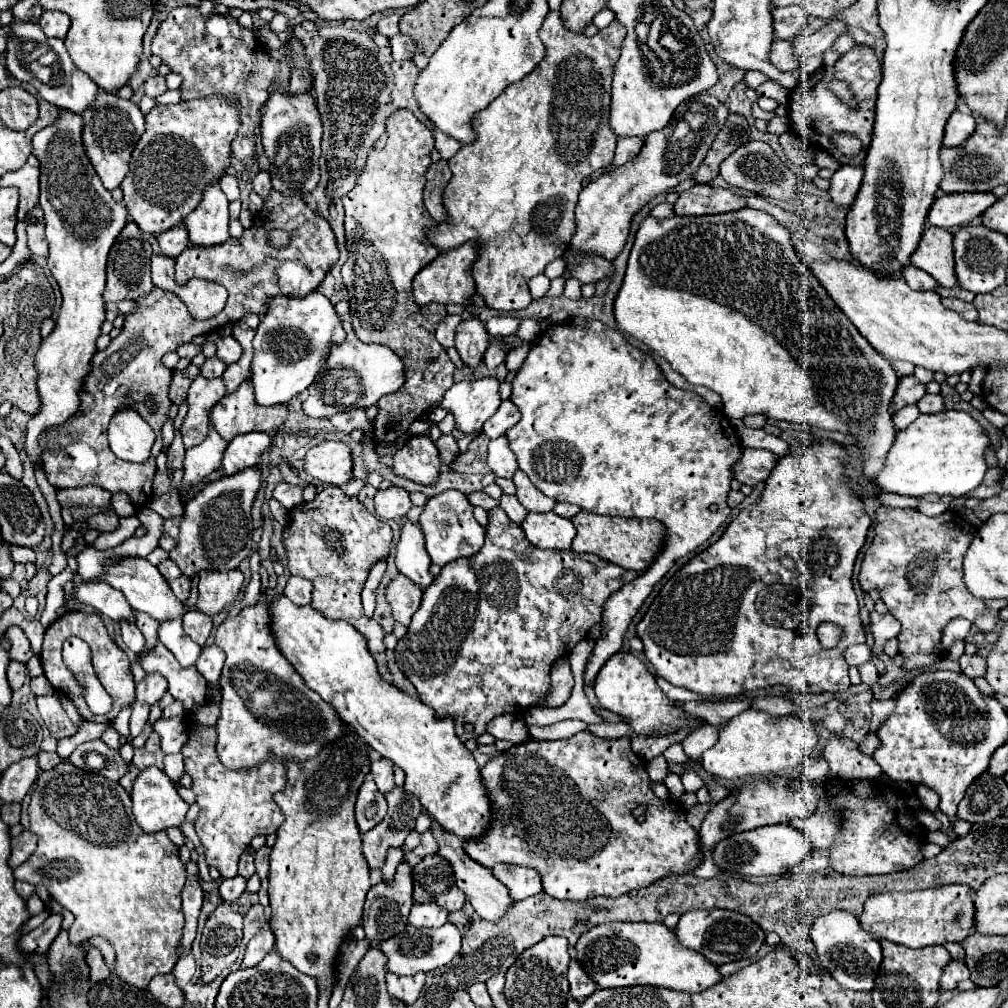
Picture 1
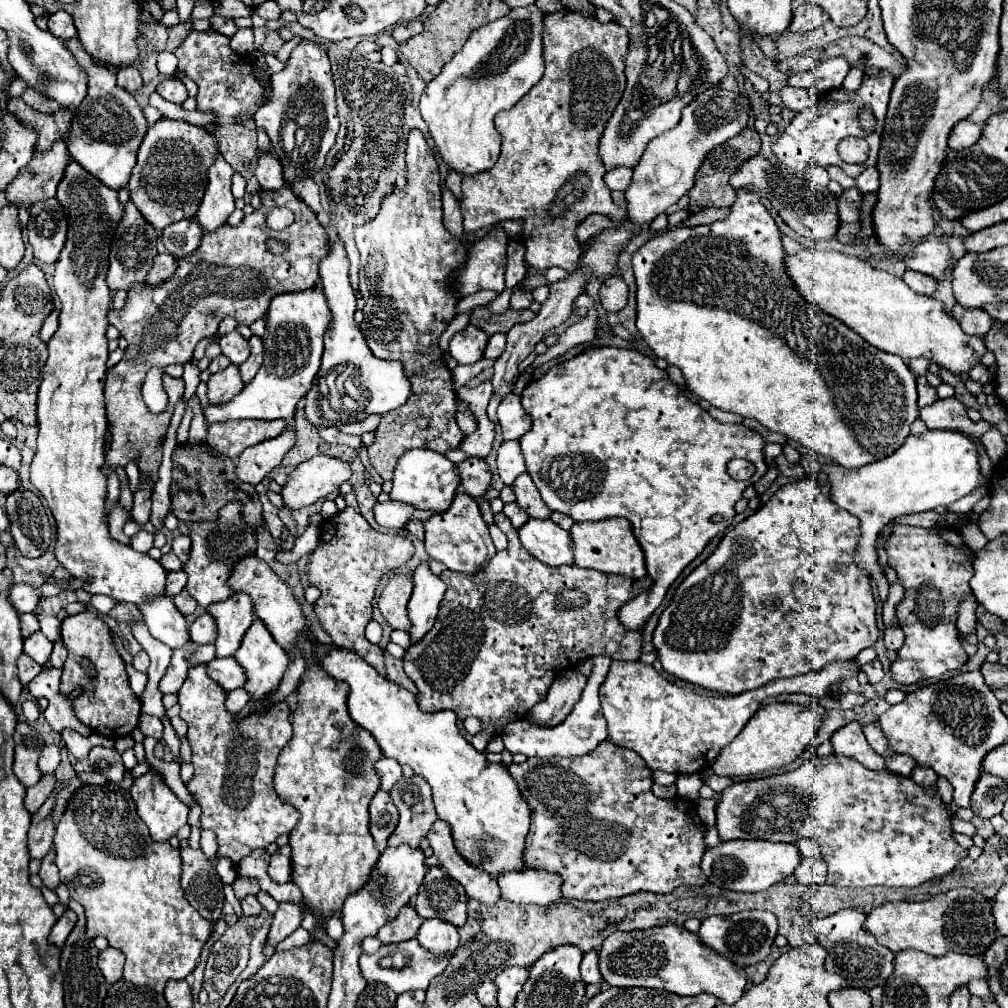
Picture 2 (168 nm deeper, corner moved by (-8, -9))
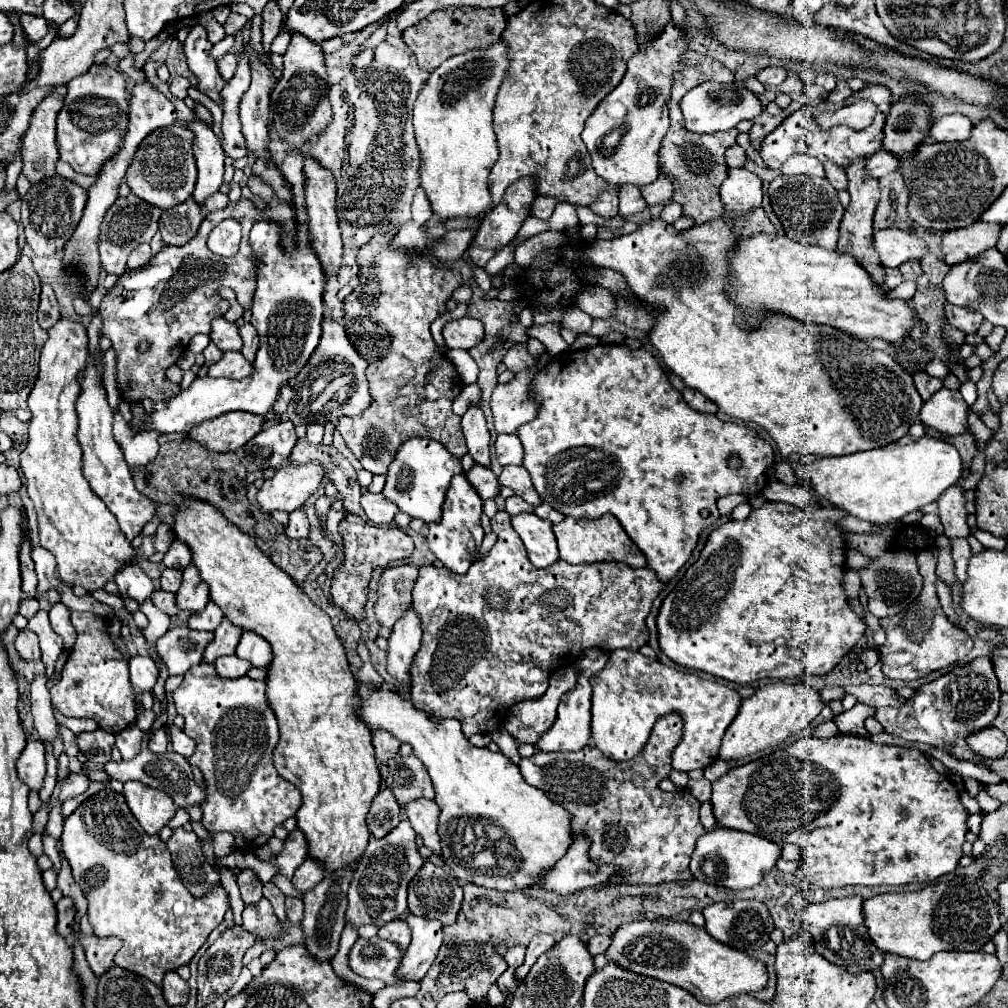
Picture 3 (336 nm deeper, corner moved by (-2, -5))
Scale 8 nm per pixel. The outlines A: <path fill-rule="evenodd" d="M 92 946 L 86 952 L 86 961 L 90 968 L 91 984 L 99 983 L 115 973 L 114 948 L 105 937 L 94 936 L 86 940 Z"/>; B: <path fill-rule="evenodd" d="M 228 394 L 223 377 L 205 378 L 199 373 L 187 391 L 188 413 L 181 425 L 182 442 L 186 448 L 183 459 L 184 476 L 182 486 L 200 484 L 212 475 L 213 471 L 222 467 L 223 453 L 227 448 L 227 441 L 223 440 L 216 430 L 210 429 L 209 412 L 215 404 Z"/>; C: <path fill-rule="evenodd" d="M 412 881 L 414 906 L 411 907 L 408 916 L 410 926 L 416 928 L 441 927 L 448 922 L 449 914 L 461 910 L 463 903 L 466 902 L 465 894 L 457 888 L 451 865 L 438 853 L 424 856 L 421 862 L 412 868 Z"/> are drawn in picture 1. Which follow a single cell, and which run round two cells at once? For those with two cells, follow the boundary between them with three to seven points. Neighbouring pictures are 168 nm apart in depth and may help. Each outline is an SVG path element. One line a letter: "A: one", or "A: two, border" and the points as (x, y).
A: two, border (92, 947), (95, 947), (100, 952), (111, 972)
B: two, border (210, 429), (202, 441), (186, 449)
C: two, border (414, 903), (434, 902), (445, 907), (450, 912)

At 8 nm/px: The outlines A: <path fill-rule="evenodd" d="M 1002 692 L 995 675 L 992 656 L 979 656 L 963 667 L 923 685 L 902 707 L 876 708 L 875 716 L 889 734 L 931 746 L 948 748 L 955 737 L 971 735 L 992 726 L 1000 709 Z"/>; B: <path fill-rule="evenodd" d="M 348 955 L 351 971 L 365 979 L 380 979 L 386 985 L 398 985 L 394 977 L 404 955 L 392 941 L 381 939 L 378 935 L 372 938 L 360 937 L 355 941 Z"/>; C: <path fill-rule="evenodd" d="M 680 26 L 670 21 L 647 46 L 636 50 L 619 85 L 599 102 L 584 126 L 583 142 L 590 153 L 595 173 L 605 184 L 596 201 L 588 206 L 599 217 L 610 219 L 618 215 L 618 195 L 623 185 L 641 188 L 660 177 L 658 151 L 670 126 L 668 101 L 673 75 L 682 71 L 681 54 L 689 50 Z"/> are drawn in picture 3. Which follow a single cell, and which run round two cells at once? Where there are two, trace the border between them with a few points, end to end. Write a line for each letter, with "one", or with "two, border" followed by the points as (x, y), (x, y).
A: one
B: one
C: one

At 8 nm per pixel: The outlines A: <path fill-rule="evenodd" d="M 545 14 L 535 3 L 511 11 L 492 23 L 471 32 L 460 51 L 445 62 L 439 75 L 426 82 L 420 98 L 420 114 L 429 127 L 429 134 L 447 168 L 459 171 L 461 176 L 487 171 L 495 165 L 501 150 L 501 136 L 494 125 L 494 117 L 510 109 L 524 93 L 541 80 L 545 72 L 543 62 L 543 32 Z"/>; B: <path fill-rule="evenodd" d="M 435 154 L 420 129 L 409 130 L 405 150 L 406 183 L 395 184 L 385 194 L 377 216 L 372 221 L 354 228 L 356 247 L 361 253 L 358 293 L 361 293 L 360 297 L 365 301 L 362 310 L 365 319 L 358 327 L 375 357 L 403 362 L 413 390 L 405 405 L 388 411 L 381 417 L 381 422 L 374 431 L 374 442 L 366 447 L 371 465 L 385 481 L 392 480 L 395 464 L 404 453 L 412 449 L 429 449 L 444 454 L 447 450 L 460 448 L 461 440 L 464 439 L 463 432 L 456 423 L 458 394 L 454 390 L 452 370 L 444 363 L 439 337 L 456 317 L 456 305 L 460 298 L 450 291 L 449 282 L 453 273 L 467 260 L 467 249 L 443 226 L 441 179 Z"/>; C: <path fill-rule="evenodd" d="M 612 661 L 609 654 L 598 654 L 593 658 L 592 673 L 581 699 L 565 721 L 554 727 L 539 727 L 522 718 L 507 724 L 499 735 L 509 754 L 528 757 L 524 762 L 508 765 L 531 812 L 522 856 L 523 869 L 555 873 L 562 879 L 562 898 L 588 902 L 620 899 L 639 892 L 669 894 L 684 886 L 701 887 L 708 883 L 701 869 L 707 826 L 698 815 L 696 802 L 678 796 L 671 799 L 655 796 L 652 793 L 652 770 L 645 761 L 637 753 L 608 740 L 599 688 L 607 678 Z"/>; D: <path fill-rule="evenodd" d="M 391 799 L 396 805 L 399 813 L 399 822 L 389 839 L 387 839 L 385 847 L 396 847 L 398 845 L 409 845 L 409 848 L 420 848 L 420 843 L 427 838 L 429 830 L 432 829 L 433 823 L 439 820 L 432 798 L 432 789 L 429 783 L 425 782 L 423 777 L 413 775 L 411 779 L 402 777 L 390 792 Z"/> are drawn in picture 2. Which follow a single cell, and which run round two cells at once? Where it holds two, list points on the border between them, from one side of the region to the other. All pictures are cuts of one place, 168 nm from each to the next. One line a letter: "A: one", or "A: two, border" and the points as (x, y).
A: one
B: one
C: two, border (607, 740), (603, 740), (585, 754), (577, 756), (550, 756), (546, 759), (528, 758)
D: one

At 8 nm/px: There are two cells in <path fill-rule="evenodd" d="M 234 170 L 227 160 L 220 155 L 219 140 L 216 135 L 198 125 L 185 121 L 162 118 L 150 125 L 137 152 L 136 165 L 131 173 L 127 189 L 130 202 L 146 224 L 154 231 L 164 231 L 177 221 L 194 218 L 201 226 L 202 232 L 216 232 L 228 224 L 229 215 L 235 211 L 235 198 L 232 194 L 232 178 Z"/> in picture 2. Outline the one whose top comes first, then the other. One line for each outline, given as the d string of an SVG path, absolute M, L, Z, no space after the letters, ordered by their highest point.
M162 118L150 125L137 152L127 189L130 202L154 231L194 218L208 185L209 169L220 155L216 135L198 125Z
M218 155L208 174L208 185L194 219L202 232L216 232L228 224L229 215L235 211L232 194L234 170L227 160Z

